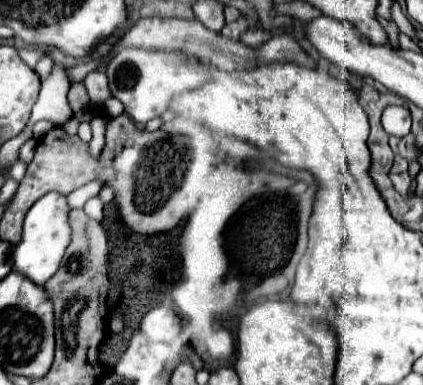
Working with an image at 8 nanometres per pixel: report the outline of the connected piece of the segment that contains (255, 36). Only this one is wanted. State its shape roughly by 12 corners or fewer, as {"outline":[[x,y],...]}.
{"outline":[[250,29],[240,37],[248,47],[260,47],[268,33]]}

